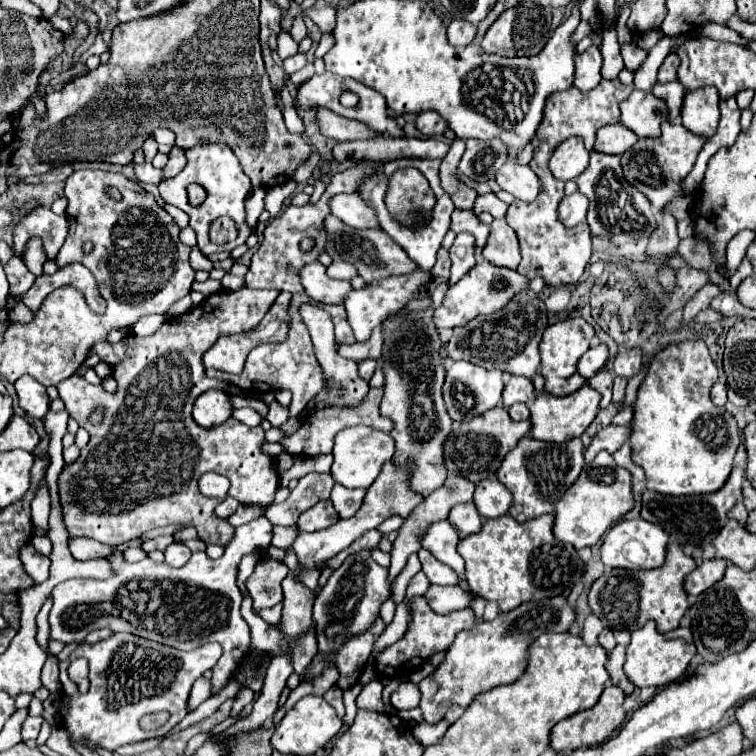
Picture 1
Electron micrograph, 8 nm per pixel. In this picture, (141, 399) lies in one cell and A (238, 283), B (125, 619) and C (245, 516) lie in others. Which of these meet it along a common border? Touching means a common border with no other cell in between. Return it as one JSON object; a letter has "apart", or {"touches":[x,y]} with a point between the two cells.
{"A":{"touches":[235,290]},"B":{"touches":[231,537]},"C":{"touches":[253,504]}}

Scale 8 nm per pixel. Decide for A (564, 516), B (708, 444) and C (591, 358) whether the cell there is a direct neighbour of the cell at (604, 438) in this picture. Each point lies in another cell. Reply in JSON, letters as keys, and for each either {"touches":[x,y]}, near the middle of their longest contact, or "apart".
{"A":{"touches":[598,453]},"B":{"touches":[630,433]},"C":"apart"}

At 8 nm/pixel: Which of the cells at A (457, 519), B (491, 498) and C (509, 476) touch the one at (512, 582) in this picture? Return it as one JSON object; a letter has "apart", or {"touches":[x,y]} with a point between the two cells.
{"A":{"touches":[475,532]},"B":{"touches":[495,517]},"C":{"touches":[528,520]}}

